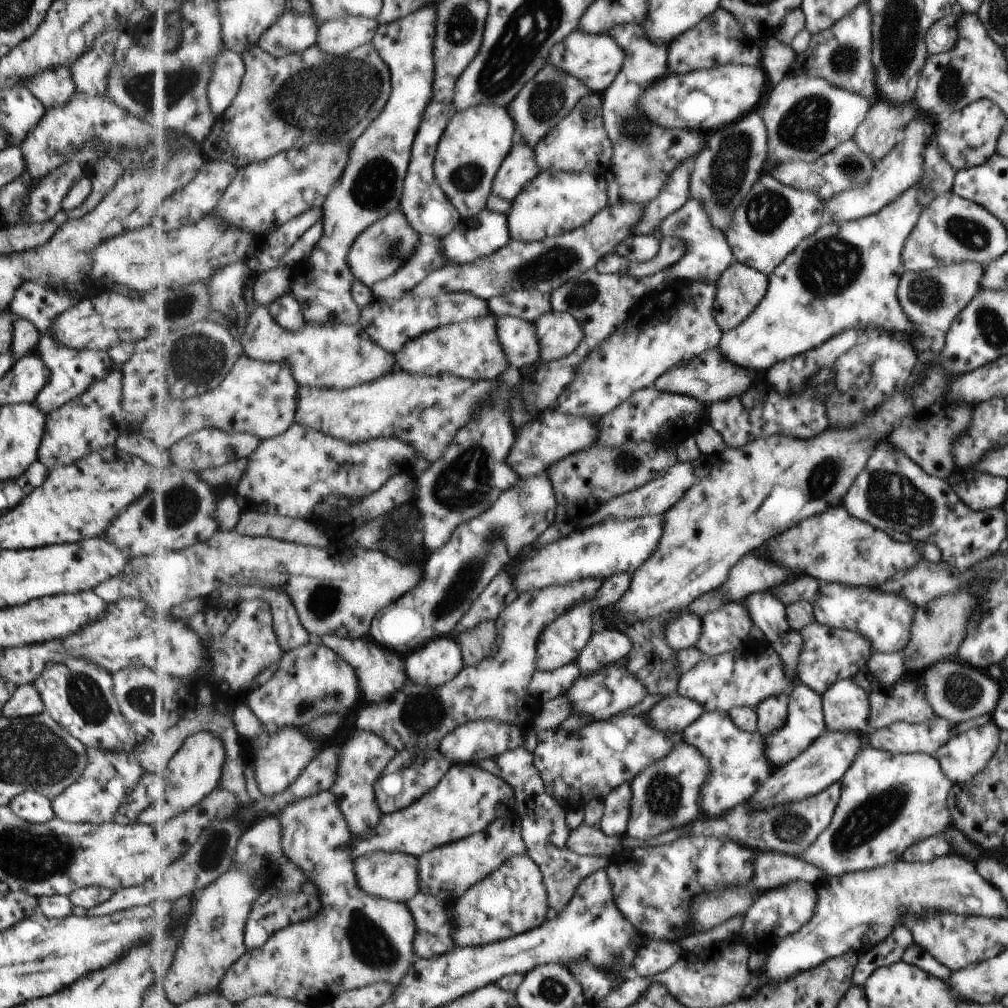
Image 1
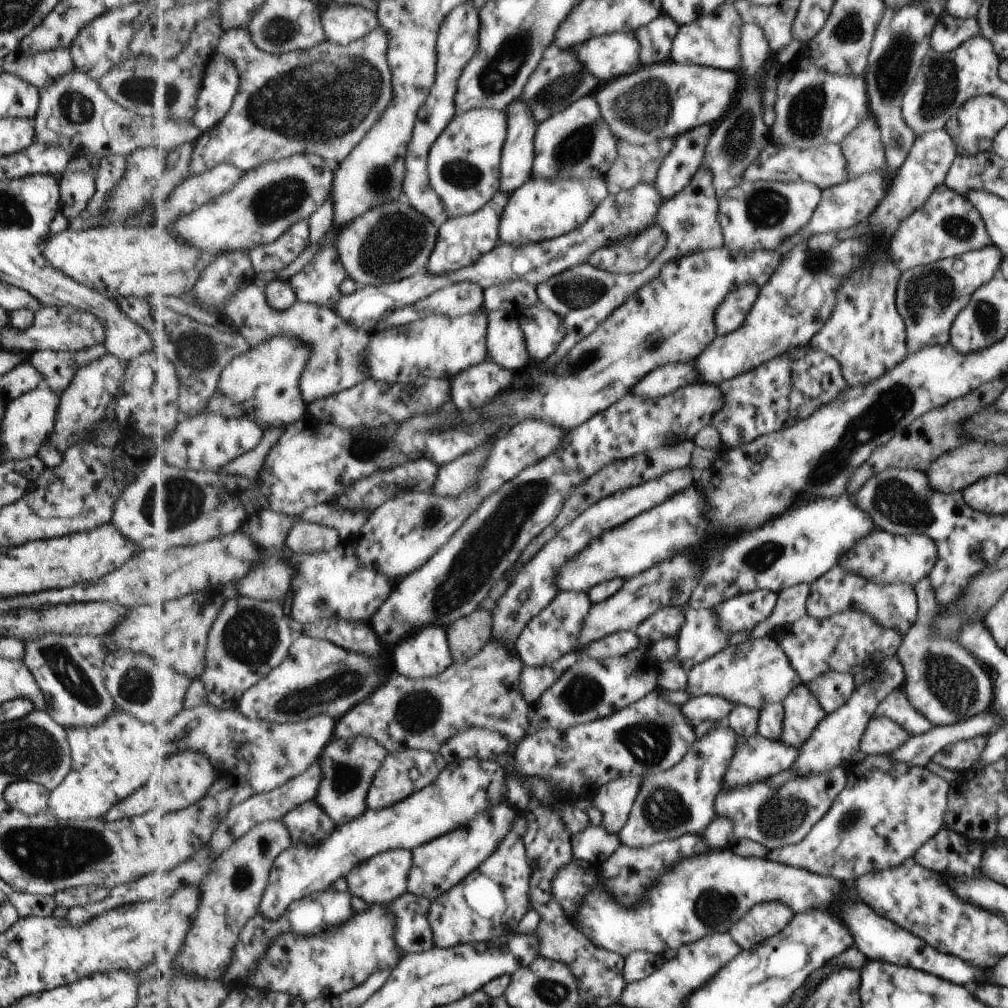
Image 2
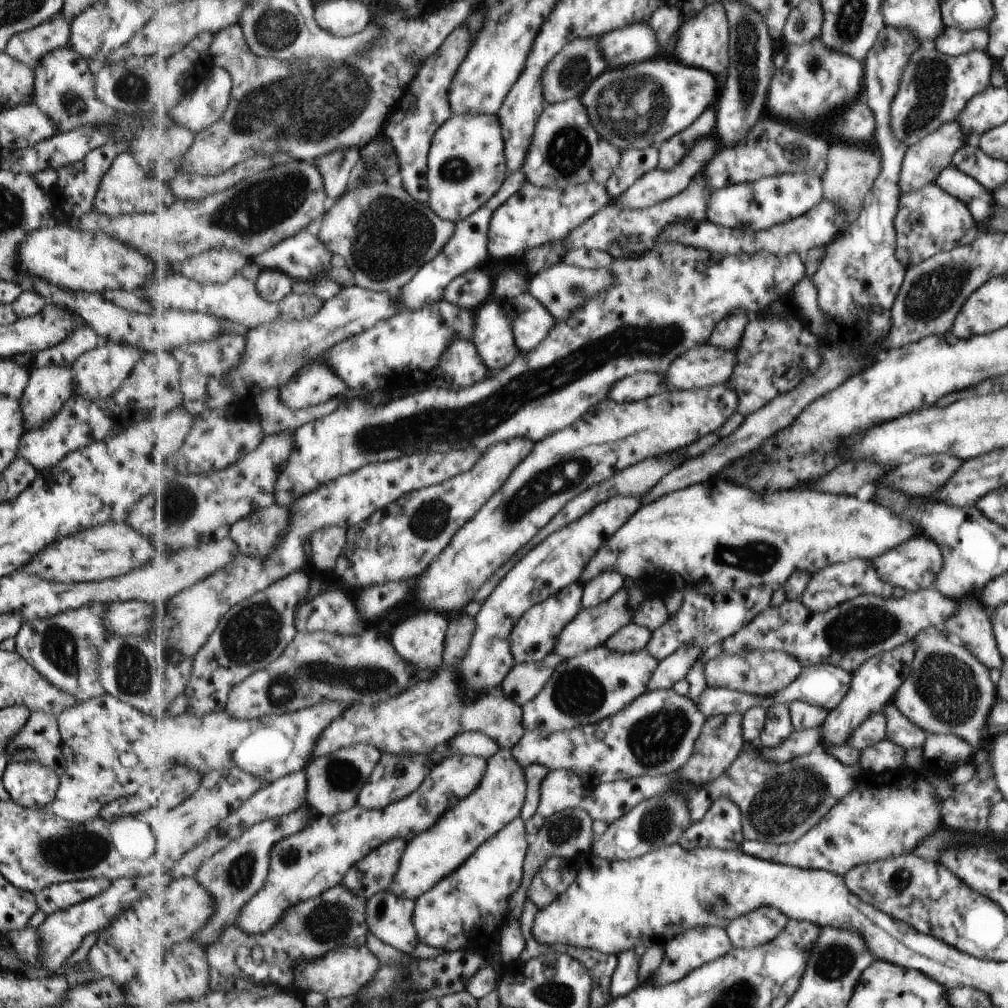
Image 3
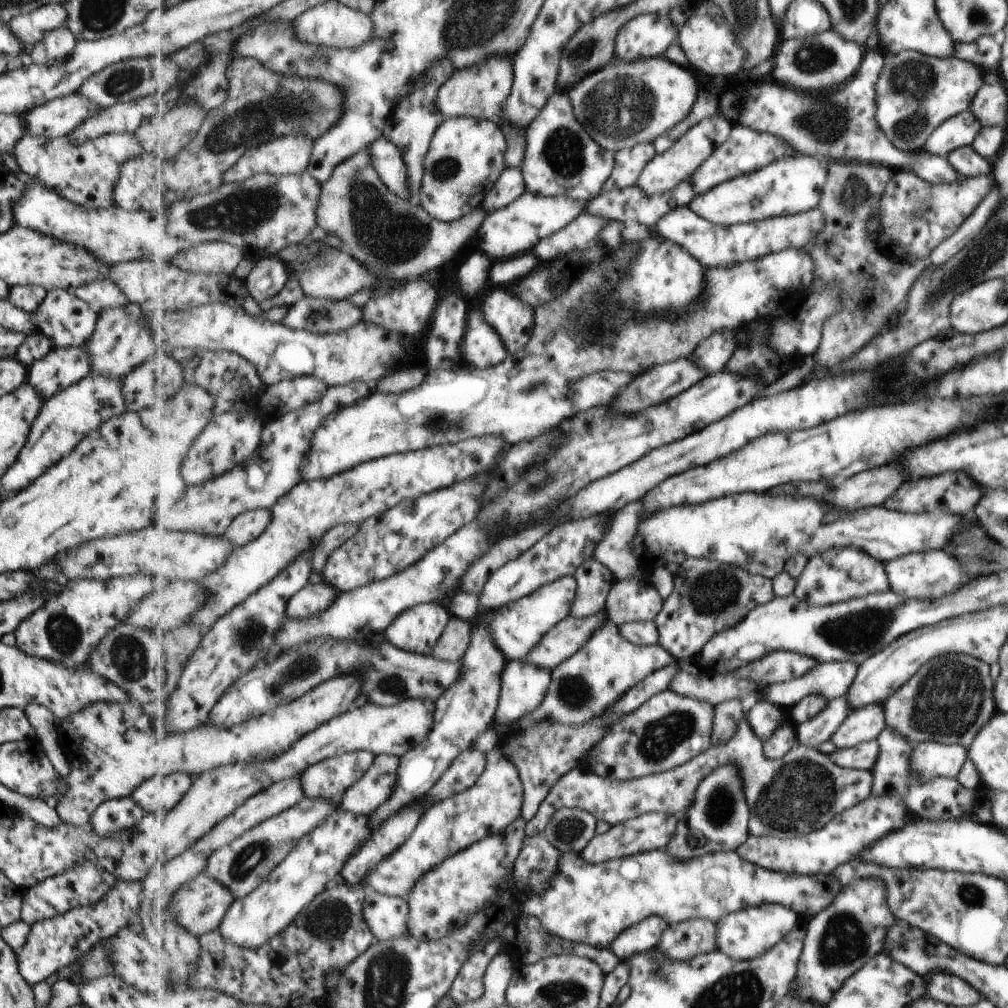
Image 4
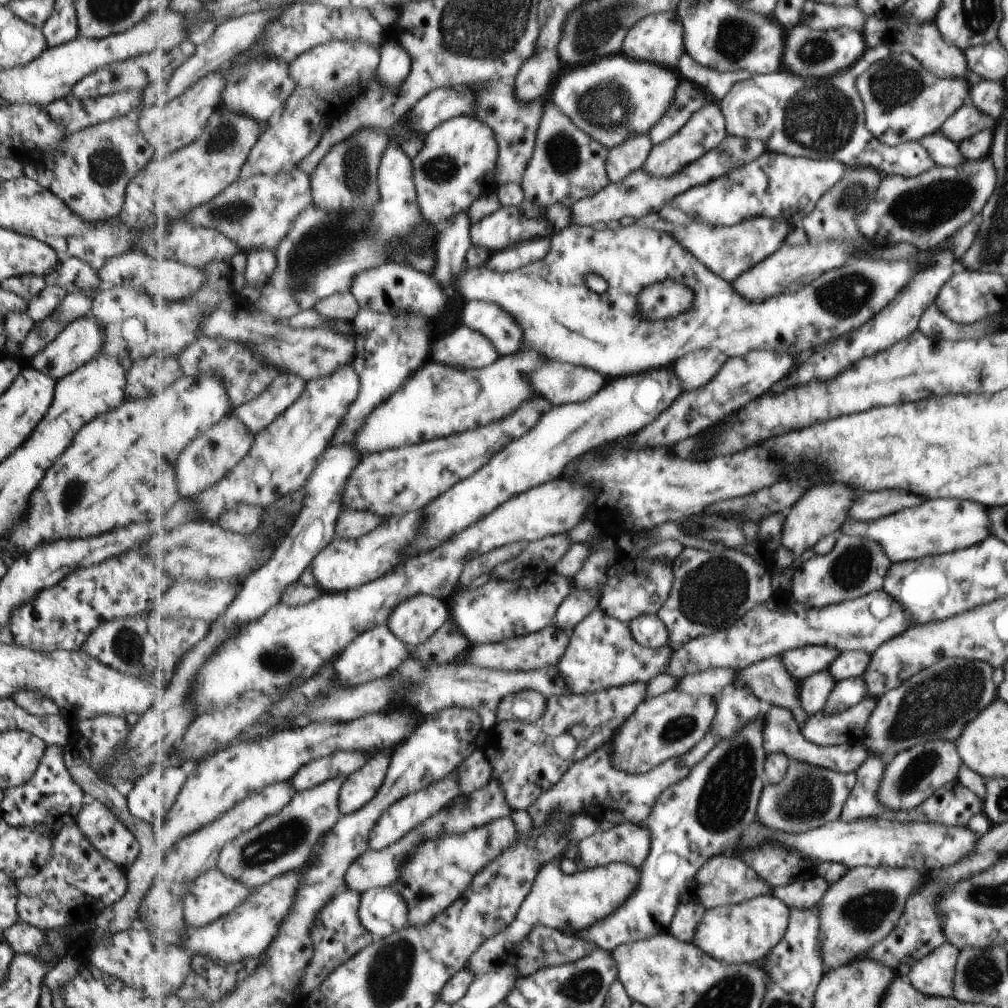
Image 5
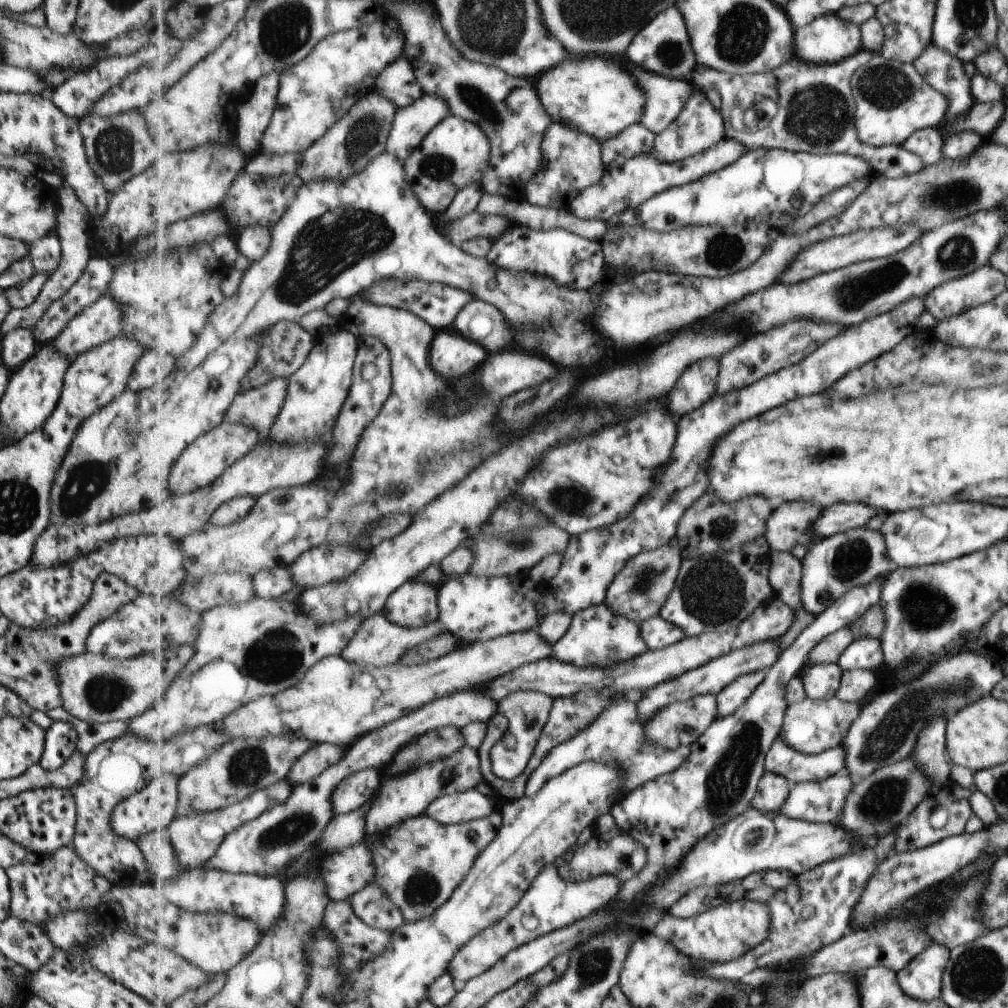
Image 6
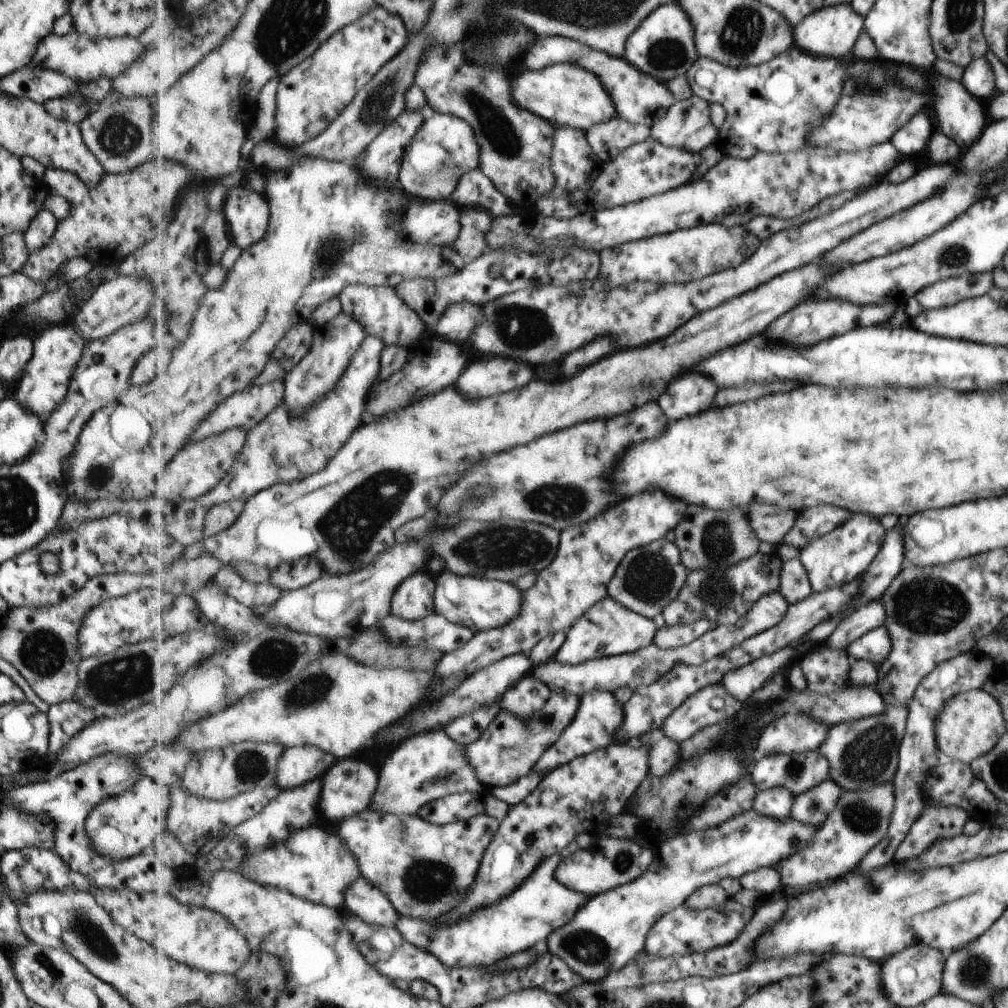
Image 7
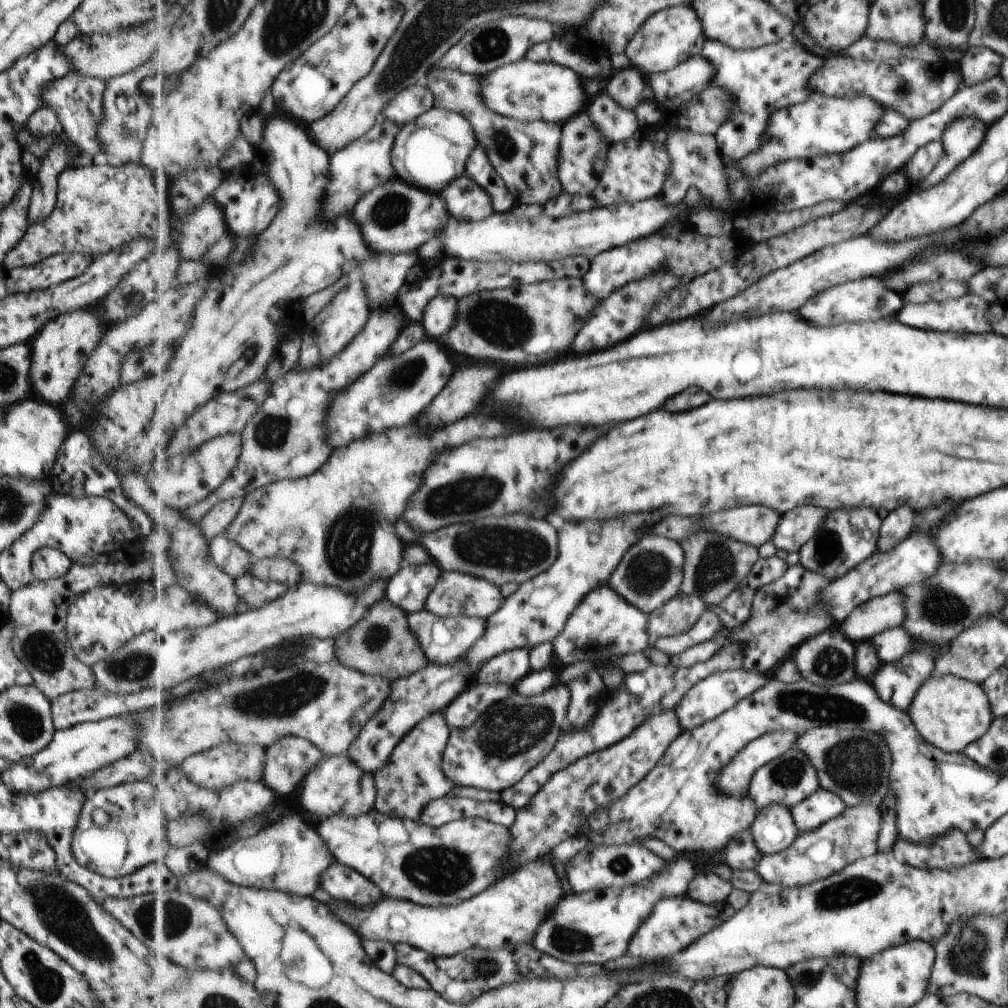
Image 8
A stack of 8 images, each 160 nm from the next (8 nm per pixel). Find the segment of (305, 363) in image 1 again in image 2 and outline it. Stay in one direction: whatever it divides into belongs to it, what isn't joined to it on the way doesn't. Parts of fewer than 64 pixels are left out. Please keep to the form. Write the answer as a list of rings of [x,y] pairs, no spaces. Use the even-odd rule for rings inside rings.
[[[257,285],[243,287],[222,311],[229,316],[252,348],[274,337],[294,337],[310,348],[306,369],[302,371],[302,395],[307,404],[339,394],[369,378],[367,351],[372,332],[347,322],[330,308],[297,301],[289,310],[271,308],[266,292]]]

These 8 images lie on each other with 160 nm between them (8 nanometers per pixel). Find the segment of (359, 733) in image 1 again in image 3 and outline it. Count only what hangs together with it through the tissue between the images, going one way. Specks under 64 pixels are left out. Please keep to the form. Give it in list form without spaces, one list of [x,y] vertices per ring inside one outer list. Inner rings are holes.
[[[359,743],[336,750],[333,754],[315,756],[305,768],[309,784],[308,807],[315,810],[319,816],[335,816],[353,809],[358,804],[363,787],[370,780],[378,762],[382,760],[382,753],[375,745]]]

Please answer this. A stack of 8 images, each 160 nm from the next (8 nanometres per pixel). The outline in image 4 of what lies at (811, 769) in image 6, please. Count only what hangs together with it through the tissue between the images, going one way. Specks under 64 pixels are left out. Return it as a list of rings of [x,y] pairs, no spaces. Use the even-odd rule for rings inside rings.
[[[767,700],[759,702],[746,716],[754,729],[754,734],[757,734],[757,737],[763,742],[771,740],[775,736],[775,732],[790,721],[787,711]],[[875,739],[861,742],[859,745],[850,748],[839,748],[827,754],[839,768],[847,770],[871,770],[875,765],[875,758],[879,753],[878,743]]]

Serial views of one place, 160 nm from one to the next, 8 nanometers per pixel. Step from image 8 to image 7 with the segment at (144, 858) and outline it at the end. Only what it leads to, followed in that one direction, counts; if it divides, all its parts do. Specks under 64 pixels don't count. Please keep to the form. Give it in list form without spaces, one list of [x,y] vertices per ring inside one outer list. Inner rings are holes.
[[[140,776],[129,791],[105,799],[89,811],[84,829],[97,854],[113,860],[126,859],[146,849],[147,845],[151,845],[159,836],[165,839],[169,833],[171,789],[171,784],[166,781],[158,782],[150,777]]]

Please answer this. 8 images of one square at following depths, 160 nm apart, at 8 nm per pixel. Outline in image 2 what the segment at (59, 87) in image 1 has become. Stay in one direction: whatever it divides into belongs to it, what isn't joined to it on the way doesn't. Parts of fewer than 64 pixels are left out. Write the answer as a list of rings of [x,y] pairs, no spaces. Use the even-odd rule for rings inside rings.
[[[18,48],[3,57],[3,72],[15,75],[39,89],[74,68],[68,49],[49,49],[45,53],[21,53]]]

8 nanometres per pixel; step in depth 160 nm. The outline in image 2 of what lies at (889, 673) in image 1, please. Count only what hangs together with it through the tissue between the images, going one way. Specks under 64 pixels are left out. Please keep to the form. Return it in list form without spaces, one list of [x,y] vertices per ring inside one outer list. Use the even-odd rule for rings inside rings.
[[[930,578],[914,584],[918,614],[910,630],[903,636],[894,656],[905,675],[902,691],[909,702],[933,725],[952,725],[966,721],[989,708],[991,680],[979,668],[970,651],[955,641],[943,639],[934,632],[936,600]]]

